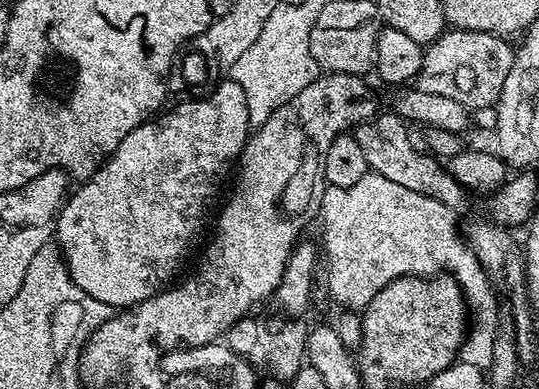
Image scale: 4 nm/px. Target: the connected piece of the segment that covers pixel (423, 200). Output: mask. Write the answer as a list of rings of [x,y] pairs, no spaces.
[[[371,171],[366,175],[362,175],[362,179],[358,179],[358,183],[354,183],[354,187],[332,189],[325,192],[324,201],[320,204],[319,220],[321,222],[324,221],[324,249],[322,245],[322,257],[323,260],[324,257],[328,260],[328,293],[338,304],[345,305],[348,309],[362,311],[370,303],[370,299],[374,299],[374,295],[378,295],[378,291],[382,291],[382,287],[386,287],[392,281],[397,281],[400,277],[435,277],[443,273],[451,275],[460,284],[460,290],[464,293],[464,299],[468,303],[468,308],[474,314],[470,321],[470,332],[464,338],[462,359],[474,367],[487,371],[491,367],[492,358],[494,358],[494,341],[498,334],[498,327],[496,327],[496,297],[492,294],[492,286],[494,285],[489,275],[480,266],[479,259],[469,250],[462,233],[456,230],[456,217],[457,214],[453,210],[447,209],[442,203],[438,203],[438,199],[430,199],[426,195],[418,195],[406,187],[398,187],[398,183],[390,183],[390,179],[386,179],[382,175]]]

